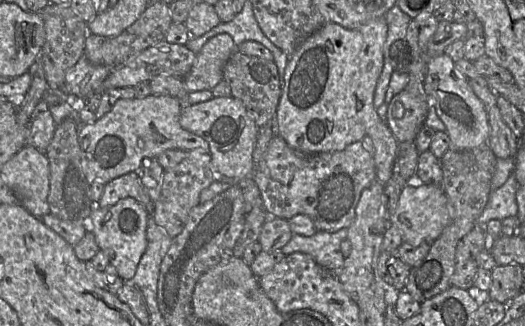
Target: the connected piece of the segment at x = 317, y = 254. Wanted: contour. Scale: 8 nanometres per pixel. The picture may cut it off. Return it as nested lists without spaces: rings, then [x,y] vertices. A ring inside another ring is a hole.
[[[348,229],[337,232],[317,231],[312,236],[293,234],[281,251],[285,255],[295,252],[307,254],[317,264],[339,277],[344,266],[344,256],[340,246],[341,242],[347,239],[347,234]]]

